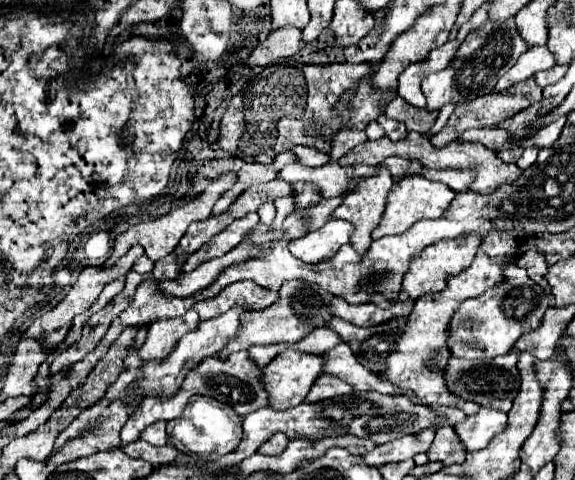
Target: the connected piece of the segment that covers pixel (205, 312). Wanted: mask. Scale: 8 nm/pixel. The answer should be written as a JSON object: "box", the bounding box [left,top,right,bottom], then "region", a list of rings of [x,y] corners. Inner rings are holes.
{"box":[193,280,279,320],"region":[[[245,280],[245,282],[237,282],[233,286],[225,286],[225,290],[221,290],[217,296],[213,296],[209,300],[195,302],[193,308],[197,310],[201,320],[209,320],[209,318],[215,318],[215,316],[227,312],[235,304],[253,306],[255,310],[261,310],[261,308],[275,304],[277,298],[279,298],[279,292],[265,290],[263,286],[257,286],[255,282]]]}

